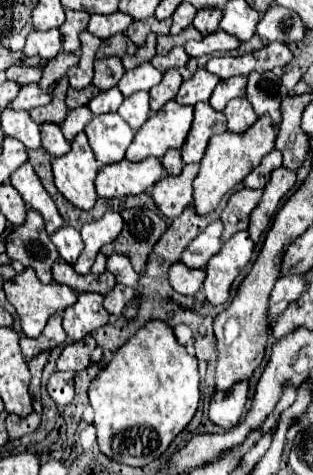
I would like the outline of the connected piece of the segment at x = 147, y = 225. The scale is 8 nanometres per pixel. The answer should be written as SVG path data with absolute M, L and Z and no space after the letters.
M142 208L122 210L122 218L124 218L124 228L120 236L112 244L108 244L102 252L106 256L110 256L112 252L128 256L134 270L142 274L156 240L162 236L168 224L156 212Z

